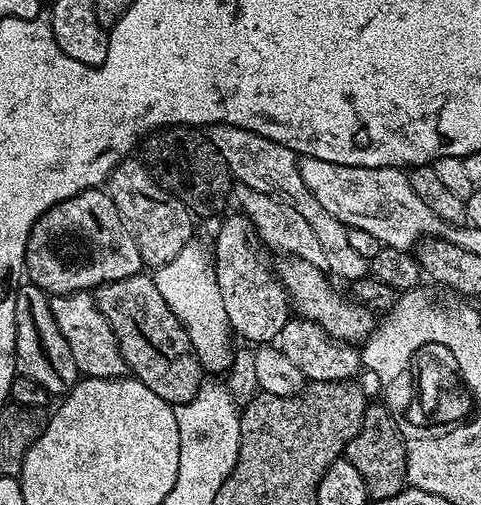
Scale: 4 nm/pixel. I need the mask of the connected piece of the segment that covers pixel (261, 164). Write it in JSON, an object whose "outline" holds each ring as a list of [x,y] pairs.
{"outline":[[[235,125],[209,126],[208,136],[210,142],[224,155],[224,163],[228,163],[230,172],[235,182],[248,185],[252,189],[264,189],[275,195],[281,195],[289,201],[291,207],[304,215],[304,220],[310,224],[316,234],[316,240],[324,250],[326,269],[335,278],[343,277],[347,283],[365,278],[368,273],[368,260],[360,255],[355,248],[349,246],[348,229],[336,215],[328,215],[320,203],[316,203],[316,195],[308,191],[304,179],[300,175],[299,154],[293,153],[288,147],[276,143],[259,133],[253,133],[247,129],[241,129]]]}

